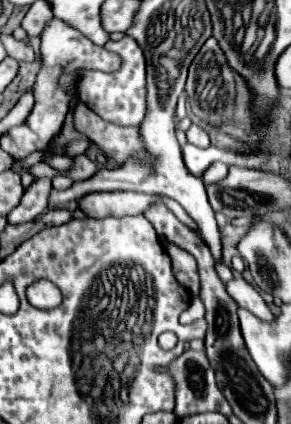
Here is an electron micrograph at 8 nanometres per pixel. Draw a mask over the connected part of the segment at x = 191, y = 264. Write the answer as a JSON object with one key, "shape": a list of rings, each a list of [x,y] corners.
{"shape":[[[161,239],[163,247],[171,259],[173,271],[175,271],[175,279],[179,281],[179,285],[187,287],[187,291],[191,291],[193,297],[199,295],[199,273],[197,273],[197,261],[191,253],[183,251],[181,247],[175,247],[173,243],[167,243],[167,239]]]}

